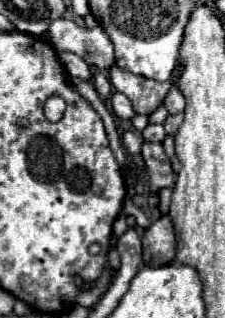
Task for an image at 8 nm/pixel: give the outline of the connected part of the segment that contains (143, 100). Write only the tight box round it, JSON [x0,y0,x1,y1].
[109,64,171,116]

